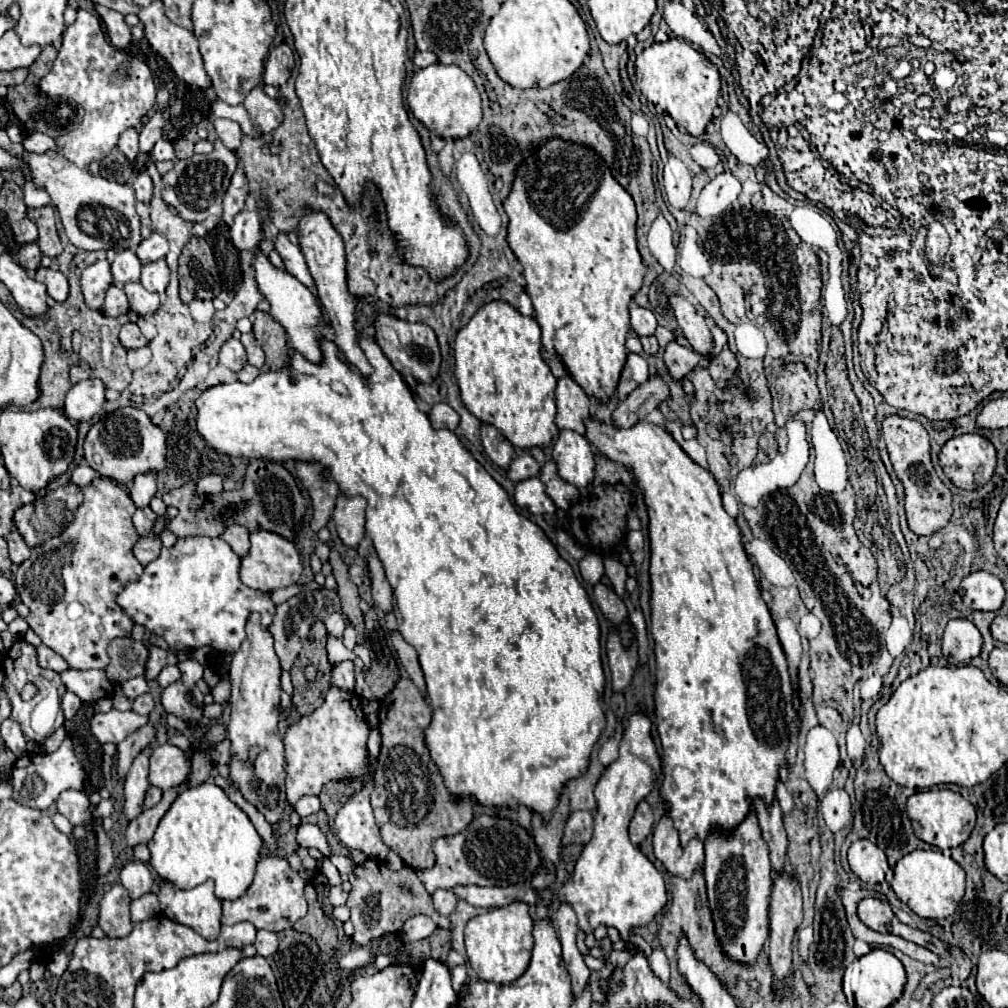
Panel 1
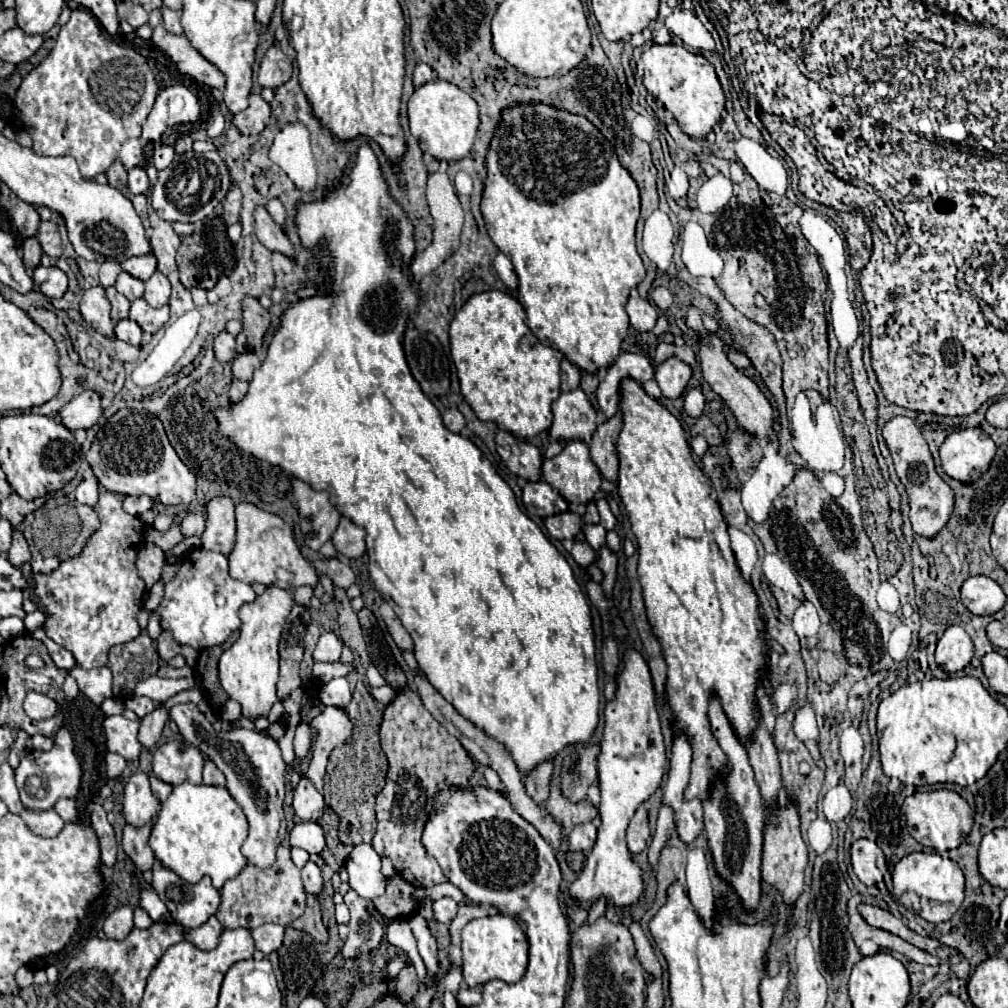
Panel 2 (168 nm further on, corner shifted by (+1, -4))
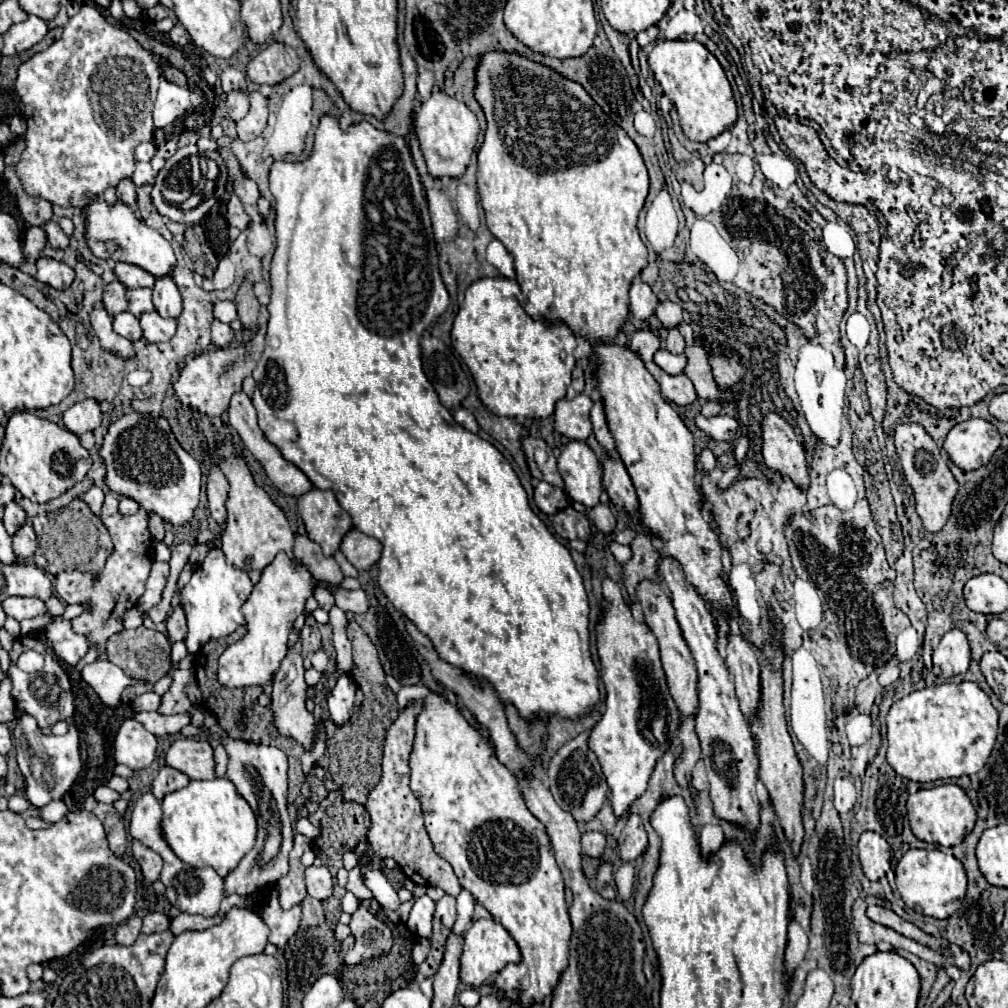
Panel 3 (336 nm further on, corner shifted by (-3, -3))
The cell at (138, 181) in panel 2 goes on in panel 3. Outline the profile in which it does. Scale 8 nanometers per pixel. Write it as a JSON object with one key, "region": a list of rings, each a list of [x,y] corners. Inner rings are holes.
{"region":[[[136,162],[136,170],[134,170],[134,176],[132,176],[132,182],[136,186],[154,184],[154,178],[156,178],[156,172],[152,170],[150,162]]]}

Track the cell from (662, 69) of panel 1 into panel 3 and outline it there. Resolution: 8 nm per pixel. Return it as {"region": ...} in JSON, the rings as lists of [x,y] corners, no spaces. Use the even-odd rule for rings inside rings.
{"region":[[[658,40],[648,56],[648,64],[664,94],[674,102],[688,140],[708,142],[738,120],[736,100],[724,68],[698,40]]]}

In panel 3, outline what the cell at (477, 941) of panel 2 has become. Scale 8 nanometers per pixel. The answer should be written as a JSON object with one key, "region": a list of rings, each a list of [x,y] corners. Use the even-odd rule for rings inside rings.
{"region":[[[480,918],[480,920],[474,920],[468,932],[464,934],[464,952],[460,956],[460,980],[472,988],[480,988],[486,982],[490,982],[490,978],[498,974],[506,964],[520,962],[520,960],[522,960],[520,948],[512,940],[508,930],[496,920]]]}

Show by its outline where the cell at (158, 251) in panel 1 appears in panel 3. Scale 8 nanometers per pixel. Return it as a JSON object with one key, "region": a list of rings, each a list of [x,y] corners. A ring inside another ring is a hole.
{"region":[[[116,262],[114,274],[126,288],[152,288],[156,282],[152,274],[144,272],[134,264],[124,264],[124,262]]]}

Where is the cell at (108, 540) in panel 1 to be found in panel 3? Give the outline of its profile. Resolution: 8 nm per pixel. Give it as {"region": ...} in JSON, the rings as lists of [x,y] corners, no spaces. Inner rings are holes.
{"region":[[[106,494],[104,506],[102,506],[102,522],[108,528],[112,542],[114,542],[114,552],[106,560],[106,568],[98,580],[94,580],[92,574],[84,572],[60,572],[56,576],[56,594],[62,602],[76,604],[76,602],[90,602],[90,610],[84,612],[82,616],[72,620],[72,628],[78,634],[84,634],[90,642],[90,646],[106,646],[106,640],[120,632],[124,626],[120,622],[120,616],[126,608],[132,608],[134,602],[142,596],[145,590],[146,578],[150,574],[150,550],[152,538],[148,529],[149,515],[146,510],[138,510],[132,516],[122,516],[118,512],[118,498],[114,494]]]}

